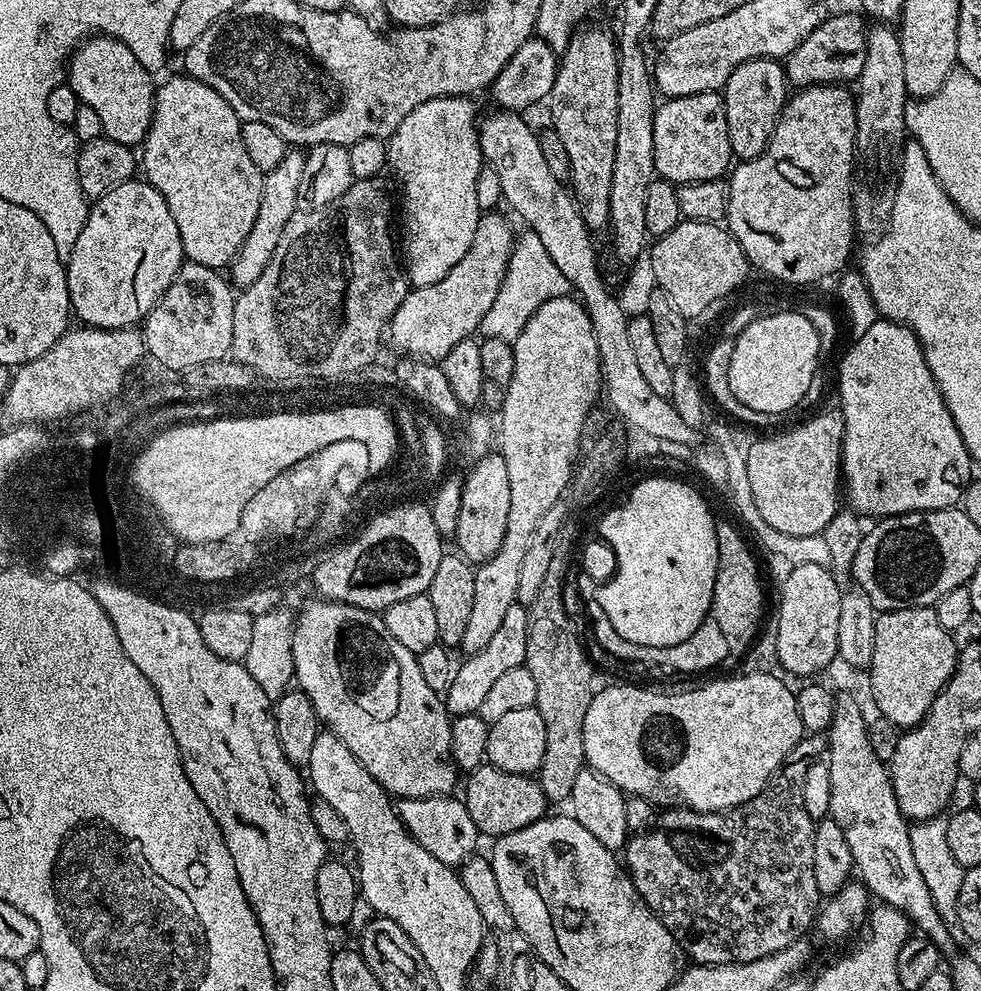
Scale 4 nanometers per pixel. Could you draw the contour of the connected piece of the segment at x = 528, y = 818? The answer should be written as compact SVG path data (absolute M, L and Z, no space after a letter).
M485 762L473 772L467 773L466 780L468 785L464 788L462 799L470 818L474 818L474 826L481 837L495 838L514 834L514 830L522 830L543 820L549 811L550 801L542 786L534 782L531 775L510 774Z

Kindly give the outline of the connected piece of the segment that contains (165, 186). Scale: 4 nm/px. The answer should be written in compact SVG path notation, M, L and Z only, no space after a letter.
M187 74L179 75L170 77L161 88L159 85L155 89L152 121L142 141L142 172L147 183L154 185L158 194L166 198L166 206L170 206L170 214L174 214L174 223L178 225L185 257L191 263L224 270L246 242L254 218L258 218L264 177L258 166L254 166L250 154L246 154L240 129L242 122L238 114L234 114L230 102L226 102L218 90L206 86L206 82Z

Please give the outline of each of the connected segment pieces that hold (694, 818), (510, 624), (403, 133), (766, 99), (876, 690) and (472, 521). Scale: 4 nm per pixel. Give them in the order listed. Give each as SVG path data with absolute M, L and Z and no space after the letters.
M758 793L760 800L750 798L750 802L739 804L737 808L729 808L727 812L690 812L687 810L664 810L659 813L657 826L649 827L629 839L622 852L622 860L626 865L626 871L632 877L632 884L636 887L636 893L642 897L645 906L659 918L662 926L670 930L670 934L676 940L677 945L689 956L689 961L696 964L741 964L742 962L754 962L758 958L766 958L778 950L786 950L795 940L803 940L809 934L808 927L813 927L818 916L818 909L822 904L822 897L818 890L818 882L814 882L814 834L816 824L806 814L806 806L796 808L800 812L800 820L796 820L796 812L776 812L772 804L764 808L764 796Z
M517 603L506 610L506 618L502 626L490 642L482 650L465 655L459 661L454 678L450 682L446 693L446 707L453 717L470 716L479 713L482 702L488 691L494 687L494 681L506 670L514 670L521 667L526 658L526 630L528 629L527 607Z
M439 96L430 102L422 102L422 106L418 106L414 110L410 110L410 114L406 114L406 118L402 118L402 126L398 126L398 130L394 130L394 134L387 137L388 145L388 162L387 167L392 168L392 172L396 175L396 180L400 183L400 188L404 191L404 244L402 240L402 264L406 269L406 279L412 288L421 288L422 286L434 286L434 282L442 282L442 278L446 278L446 274L450 274L450 270L454 270L454 266L458 266L458 262L462 262L462 258L470 250L470 242L474 242L474 234L480 225L480 217L482 209L478 206L478 197L474 191L474 185L478 183L478 174L482 167L482 157L480 154L480 133L478 131L478 115L476 116L475 99L465 96Z
M776 58L747 60L734 70L734 74L730 74L722 95L730 146L737 161L753 160L766 150L772 131L776 129L776 118L783 112L789 92L784 65Z
M935 607L907 608L877 615L870 673L872 672L872 700L883 719L894 722L901 730L910 729L924 719L934 698L945 688L956 669L958 644L952 640L955 640L953 633L946 631L942 622L938 622Z
M488 450L476 460L477 464L469 470L468 476L463 477L462 510L458 516L458 530L454 537L459 555L463 556L469 564L479 566L492 557L502 546L502 538L506 536L506 517L510 514L510 474L506 471L506 462L499 451Z

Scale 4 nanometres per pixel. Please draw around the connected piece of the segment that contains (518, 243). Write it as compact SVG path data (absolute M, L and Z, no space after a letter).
M530 230L515 237L512 245L512 253L506 266L506 274L502 278L502 284L498 290L498 296L494 298L494 304L482 318L478 332L481 337L502 338L506 341L513 341L522 332L522 326L552 296L567 296L570 289L566 278L550 262L550 254L546 254L546 246L538 242L538 238Z

